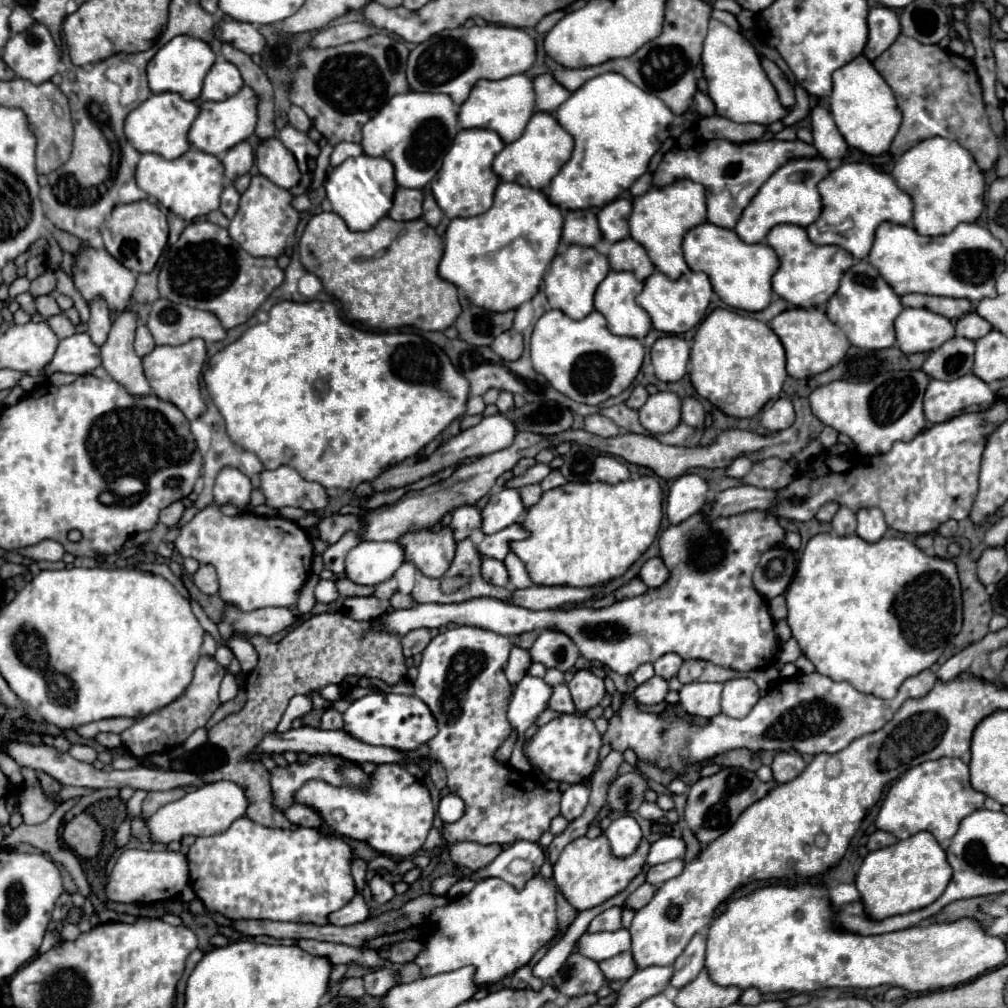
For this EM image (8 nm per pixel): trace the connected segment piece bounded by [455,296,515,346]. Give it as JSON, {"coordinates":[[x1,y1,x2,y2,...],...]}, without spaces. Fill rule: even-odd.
{"coordinates":[[461,296,463,312,457,318,455,326,459,330,459,338,473,346,491,346,491,342,513,326,515,310,507,312,489,312,485,308,475,306,465,296]]}

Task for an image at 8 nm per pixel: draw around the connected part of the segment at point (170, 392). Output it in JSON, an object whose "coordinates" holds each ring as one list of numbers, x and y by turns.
{"coordinates":[[193,338,187,344,181,346,157,346,151,354,147,354,143,358,143,368,145,368,145,376,149,386,153,388,153,392,179,406,179,410,189,418,195,420,201,414,205,414,205,402,201,398,201,388,199,388,199,378,201,378,201,370,203,364,207,360,207,348,205,342,201,338]]}

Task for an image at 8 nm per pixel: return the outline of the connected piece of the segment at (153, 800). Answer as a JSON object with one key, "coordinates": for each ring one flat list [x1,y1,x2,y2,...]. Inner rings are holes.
{"coordinates":[[175,788,167,792,147,792,147,798,143,800,143,818,151,816,159,806,165,806,169,802,175,802,187,794,185,788]]}

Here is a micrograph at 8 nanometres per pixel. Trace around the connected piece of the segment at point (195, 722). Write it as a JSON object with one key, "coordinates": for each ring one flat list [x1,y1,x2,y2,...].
{"coordinates":[[201,656,195,666,193,682,189,684,189,688,185,690,185,694,181,698,177,698,163,710,157,710,149,716,139,718,133,726,123,730,121,740,127,746,127,750,133,752,133,756,141,758,145,754,163,752,163,748,171,748,171,746,185,742,197,728,203,728,207,724,207,720,213,716,213,712,221,706,217,692,219,692,219,684,221,684,223,676,225,676,225,668,219,666,219,662,215,658]]}

